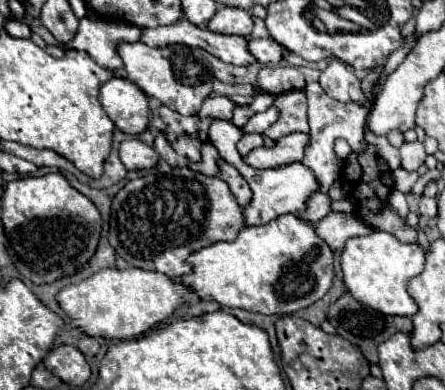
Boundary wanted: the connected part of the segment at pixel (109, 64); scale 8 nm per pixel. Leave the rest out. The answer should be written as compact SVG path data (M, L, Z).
M37 17L33 19L30 26L33 33L38 34L48 45L55 45L61 49L67 47L67 50L77 49L77 51L85 51L89 53L101 67L113 71L115 75L119 75L117 71L123 69L123 61L121 57L117 55L117 43L119 41L139 41L141 39L141 31L137 25L131 25L131 23L123 23L123 21L105 21L105 19L97 19L97 17L83 17L81 23L79 23L79 31L75 35L75 39L69 41L69 43L58 42L48 29L41 23L41 20Z

